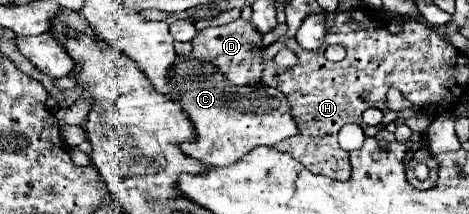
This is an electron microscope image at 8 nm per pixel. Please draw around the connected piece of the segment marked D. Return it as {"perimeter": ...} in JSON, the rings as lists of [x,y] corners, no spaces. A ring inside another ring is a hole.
{"perimeter":[[[237,19],[229,25],[201,29],[201,31],[197,31],[197,35],[191,41],[175,43],[177,55],[213,63],[231,85],[239,85],[239,87],[261,83],[261,73],[263,73],[263,53],[261,51],[263,49],[265,49],[265,45],[261,41],[261,35],[257,33],[257,29],[251,23],[247,23],[243,19]],[[255,47],[259,51],[253,51]]]}

